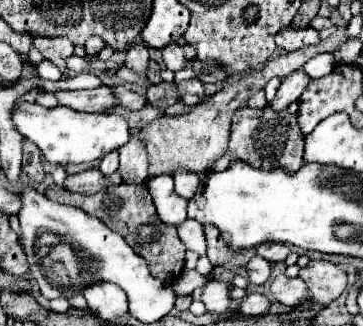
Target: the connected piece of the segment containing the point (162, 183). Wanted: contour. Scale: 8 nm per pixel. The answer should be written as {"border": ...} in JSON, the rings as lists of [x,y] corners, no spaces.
{"border":[[[160,175],[146,181],[146,187],[158,209],[158,217],[164,223],[180,225],[186,221],[186,199],[178,197],[174,191],[174,181],[168,175]]]}

